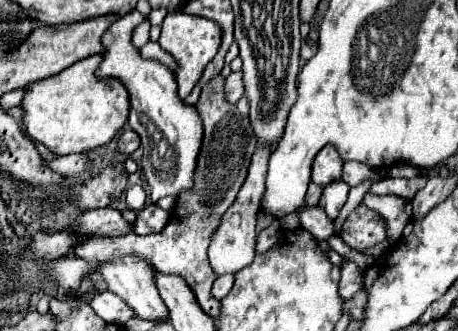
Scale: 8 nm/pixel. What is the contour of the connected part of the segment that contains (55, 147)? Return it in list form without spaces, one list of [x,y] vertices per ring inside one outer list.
[[[94,54],[50,78],[28,84],[20,108],[24,110],[22,124],[32,142],[44,144],[56,156],[80,154],[108,144],[122,130],[128,120],[130,100],[122,82],[94,76],[100,62],[102,56]]]

